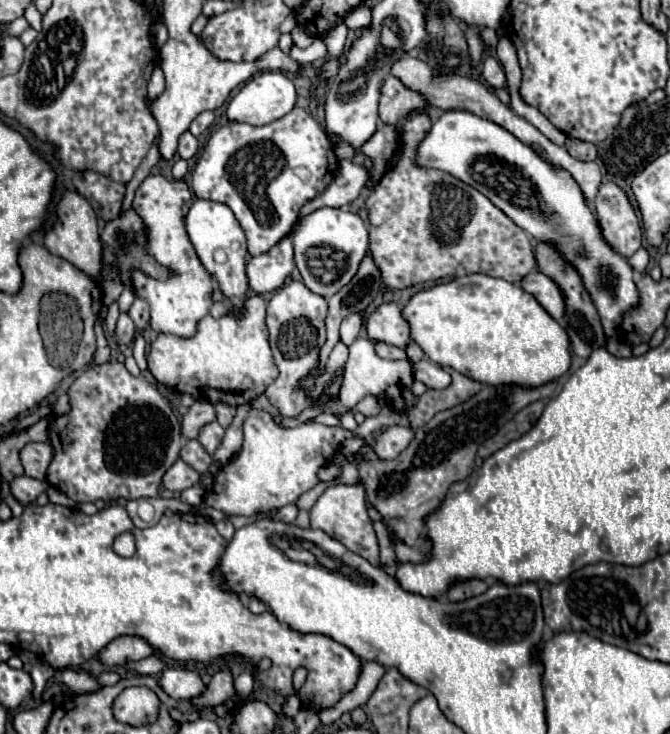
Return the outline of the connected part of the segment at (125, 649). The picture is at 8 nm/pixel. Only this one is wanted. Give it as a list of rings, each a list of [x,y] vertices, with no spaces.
[[[119,636],[97,654],[97,660],[107,666],[123,666],[131,660],[143,660],[151,654],[153,648],[145,640],[137,636]]]

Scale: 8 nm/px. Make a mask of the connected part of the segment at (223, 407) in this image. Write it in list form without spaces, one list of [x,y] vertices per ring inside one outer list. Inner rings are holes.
[[[215,404],[215,410],[217,410],[217,422],[227,428],[231,422],[233,422],[233,412],[231,412],[231,406],[227,404]]]

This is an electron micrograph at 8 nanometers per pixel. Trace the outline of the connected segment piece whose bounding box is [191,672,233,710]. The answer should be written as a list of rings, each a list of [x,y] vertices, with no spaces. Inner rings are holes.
[[[217,672],[211,678],[211,682],[207,684],[207,690],[201,696],[195,696],[191,700],[191,704],[199,706],[199,708],[213,710],[215,706],[221,706],[231,698],[233,698],[233,678],[231,678],[231,674]]]

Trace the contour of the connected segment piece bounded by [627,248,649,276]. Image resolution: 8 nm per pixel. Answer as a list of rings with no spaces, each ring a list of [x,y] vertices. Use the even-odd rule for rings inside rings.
[[[641,248],[641,250],[637,250],[637,252],[635,252],[627,262],[629,262],[629,266],[633,268],[635,276],[639,276],[639,274],[645,270],[647,262],[649,262],[649,254],[647,254],[647,250],[645,250],[645,248]]]

